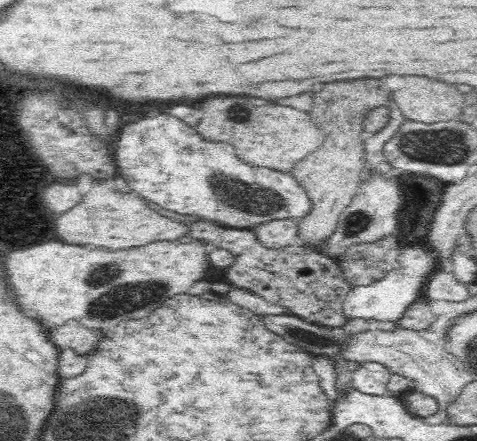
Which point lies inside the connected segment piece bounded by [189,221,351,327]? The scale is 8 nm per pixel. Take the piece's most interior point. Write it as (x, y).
(297, 276)

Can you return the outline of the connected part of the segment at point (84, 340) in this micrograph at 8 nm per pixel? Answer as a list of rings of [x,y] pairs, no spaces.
[[[64,324],[52,332],[48,332],[48,340],[52,342],[52,346],[56,346],[58,351],[71,350],[76,356],[85,356],[97,346],[99,334],[92,334],[94,330],[86,330],[81,326],[72,324]]]

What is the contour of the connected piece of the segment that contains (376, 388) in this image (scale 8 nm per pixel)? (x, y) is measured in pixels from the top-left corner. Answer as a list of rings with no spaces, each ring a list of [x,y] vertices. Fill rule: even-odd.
[[[366,362],[355,366],[347,380],[351,382],[351,388],[360,394],[384,397],[389,377],[390,373],[382,365]]]

